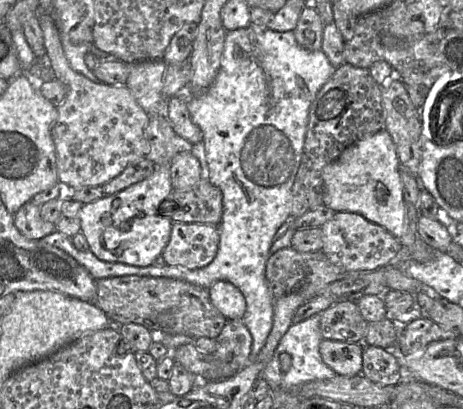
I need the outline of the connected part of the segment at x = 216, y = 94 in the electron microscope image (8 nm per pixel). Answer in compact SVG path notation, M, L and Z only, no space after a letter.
M250 23L246 27L226 32L221 65L214 82L204 92L185 98L193 122L203 133L209 169L208 180L218 187L223 195L223 213L218 225L218 252L207 266L200 269L169 265L137 267L102 261L91 250L76 249L71 238L59 231L43 237L42 241L68 253L84 266L95 280L126 275L167 277L208 289L216 281L229 281L245 297L246 311L242 320L252 336L250 361L253 360L264 346L273 326L274 300L265 277L266 262L271 255L270 248L278 229L287 220L292 219L291 189L301 164L310 106L335 70L322 50L309 51L301 48L293 30L279 32Z

